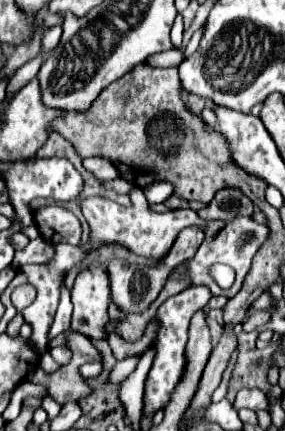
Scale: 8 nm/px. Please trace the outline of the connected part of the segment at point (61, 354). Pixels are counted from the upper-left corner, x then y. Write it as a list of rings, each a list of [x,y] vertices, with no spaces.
[[[60,345],[60,347],[50,349],[50,355],[52,355],[52,359],[54,359],[58,365],[66,365],[66,363],[70,361],[70,357],[72,357],[72,353],[70,353],[70,349],[68,349],[66,345]]]

